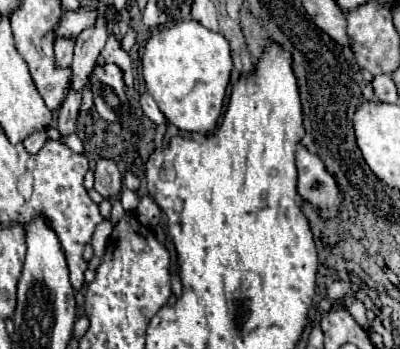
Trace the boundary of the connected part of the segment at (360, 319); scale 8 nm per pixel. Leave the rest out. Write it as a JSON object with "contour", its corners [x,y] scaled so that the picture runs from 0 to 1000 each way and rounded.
{"contour":[[[880,860],[875,871],[870,871],[870,894],[885,905],[885,917],[905,934],[905,940],[915,940],[920,946],[920,917],[915,917],[915,877],[910,877],[910,865],[905,860]]]}

